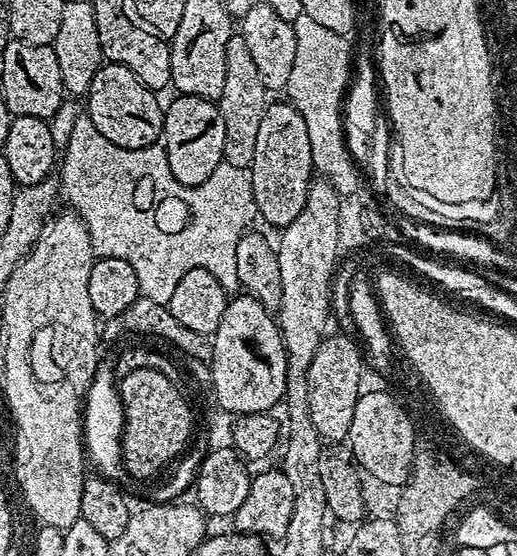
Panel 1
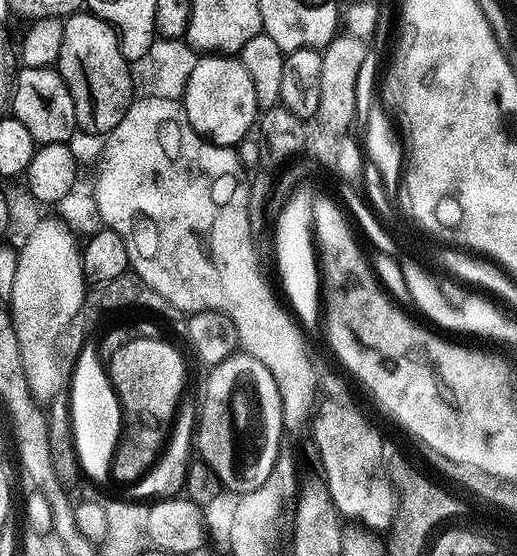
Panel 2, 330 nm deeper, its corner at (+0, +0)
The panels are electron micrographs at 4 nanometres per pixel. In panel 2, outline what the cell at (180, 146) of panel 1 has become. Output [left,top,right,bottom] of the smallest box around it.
[182,54,260,146]

